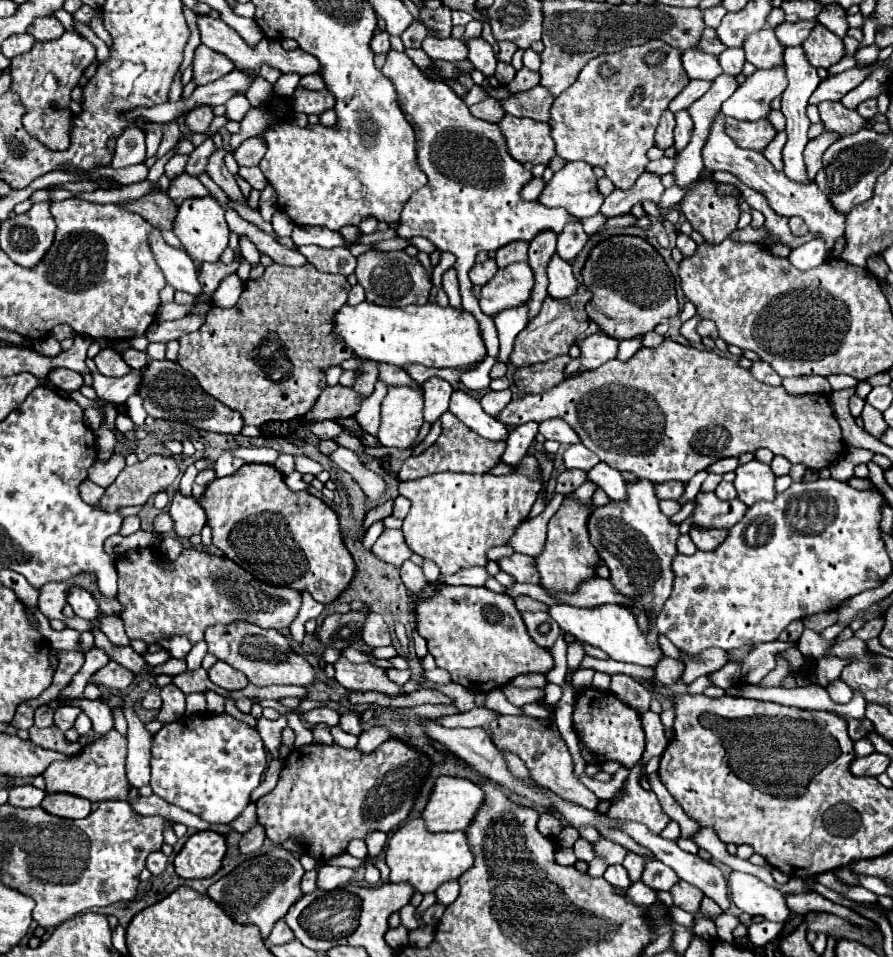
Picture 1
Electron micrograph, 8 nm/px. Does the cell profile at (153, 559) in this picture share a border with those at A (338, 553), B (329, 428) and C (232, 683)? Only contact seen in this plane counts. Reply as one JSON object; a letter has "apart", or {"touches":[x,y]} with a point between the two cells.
{"A":{"touches":[259,578]},"B":"apart","C":"apart"}

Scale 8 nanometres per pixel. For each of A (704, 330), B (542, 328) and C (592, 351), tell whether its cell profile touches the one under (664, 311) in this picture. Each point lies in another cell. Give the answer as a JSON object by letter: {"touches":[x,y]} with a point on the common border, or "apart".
{"A":"apart","B":{"touches":[588,302]},"C":{"touches":[610,336]}}

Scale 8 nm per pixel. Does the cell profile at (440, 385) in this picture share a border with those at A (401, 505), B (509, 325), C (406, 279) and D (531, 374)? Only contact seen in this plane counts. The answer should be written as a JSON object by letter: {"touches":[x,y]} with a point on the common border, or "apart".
{"A":"apart","B":"apart","C":"apart","D":"apart"}

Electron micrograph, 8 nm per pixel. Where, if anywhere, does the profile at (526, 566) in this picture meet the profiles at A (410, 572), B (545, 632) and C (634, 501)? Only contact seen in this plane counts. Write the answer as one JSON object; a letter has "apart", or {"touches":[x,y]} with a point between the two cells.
{"A":"apart","B":"apart","C":"apart"}

